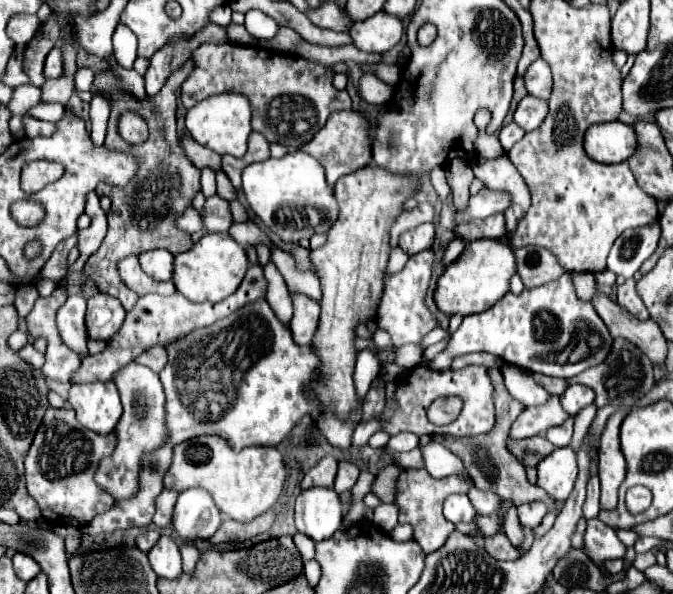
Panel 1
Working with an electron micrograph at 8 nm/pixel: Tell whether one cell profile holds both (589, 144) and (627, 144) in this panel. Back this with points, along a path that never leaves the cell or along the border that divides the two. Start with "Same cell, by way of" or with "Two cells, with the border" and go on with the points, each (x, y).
Same cell, by way of (605, 138)

